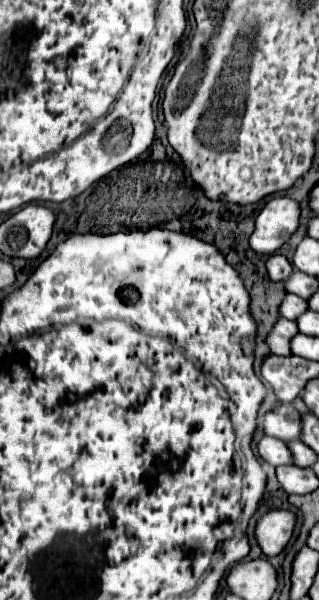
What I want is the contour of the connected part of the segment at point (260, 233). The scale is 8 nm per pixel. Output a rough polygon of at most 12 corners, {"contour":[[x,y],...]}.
{"contour":[[289,196],[265,204],[249,242],[275,254],[299,228],[301,204]]}

